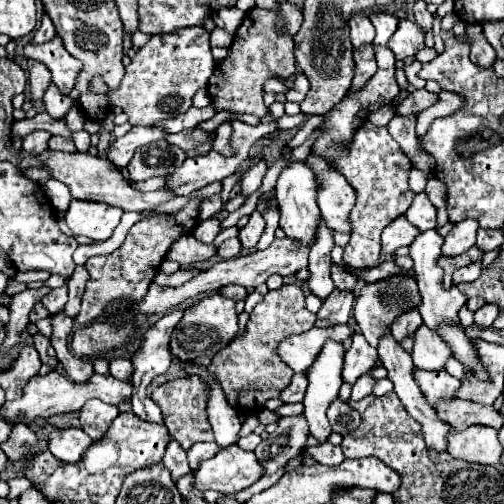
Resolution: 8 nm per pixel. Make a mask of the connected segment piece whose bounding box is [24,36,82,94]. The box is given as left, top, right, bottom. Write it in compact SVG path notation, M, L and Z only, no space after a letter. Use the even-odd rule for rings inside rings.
M58 36L44 44L28 42L24 46L24 56L46 64L52 72L52 82L60 88L62 94L68 94L74 88L74 80L82 68L82 62L68 54L64 42Z

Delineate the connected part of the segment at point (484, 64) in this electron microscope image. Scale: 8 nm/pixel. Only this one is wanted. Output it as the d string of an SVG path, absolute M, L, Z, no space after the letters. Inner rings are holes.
M470 24L466 28L466 32L472 38L472 42L470 42L470 60L480 68L492 68L494 60L496 60L494 58L494 48L484 38L482 26L480 24Z

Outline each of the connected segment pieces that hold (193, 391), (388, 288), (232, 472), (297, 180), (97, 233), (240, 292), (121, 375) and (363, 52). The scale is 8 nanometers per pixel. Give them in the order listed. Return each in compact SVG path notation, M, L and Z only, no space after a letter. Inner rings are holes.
M188 376L164 382L152 390L152 400L160 406L164 416L164 426L170 430L170 436L178 440L178 444L188 450L196 442L210 442L212 440L212 428L206 416L206 404L210 398L210 386L200 376Z
M398 274L398 276L390 276L390 278L384 278L384 280L378 280L378 282L372 282L372 284L364 284L364 288L360 290L358 298L356 298L356 306L354 306L354 318L362 330L362 334L366 336L366 340L376 348L380 338L384 334L390 332L390 326L392 322L408 312L408 310L414 310L422 304L422 298L418 294L418 284L414 278L410 276L404 276L404 274Z
M238 446L220 450L214 458L204 460L194 472L196 490L218 490L222 494L234 494L262 476L262 466L258 464L254 452L246 452Z
M282 146L280 154L282 154L282 158L288 160L288 166L280 172L276 188L274 188L276 202L278 202L280 212L282 212L280 228L286 232L286 236L310 244L312 238L314 238L314 228L316 228L318 216L320 216L320 208L316 204L316 176L306 166L306 162L294 162L294 160L290 160L292 158L292 148Z
M72 200L66 212L66 224L76 236L88 236L96 242L112 236L122 218L122 210L102 202Z
M230 284L230 286L222 286L222 288L218 290L218 294L226 296L226 298L232 298L232 300L244 300L248 292L246 292L246 288L242 288L242 286Z
M112 358L110 360L110 374L118 380L132 382L132 362L128 358Z
M373 43L360 48L354 48L353 54L356 70L349 91L360 90L364 84L375 74L376 61Z

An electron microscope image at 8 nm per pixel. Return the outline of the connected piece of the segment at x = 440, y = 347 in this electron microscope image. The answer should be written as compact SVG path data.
M422 324L422 328L418 328L418 332L414 334L414 366L420 370L444 370L450 356L452 352L450 348L446 348L446 344L442 344L442 338Z

